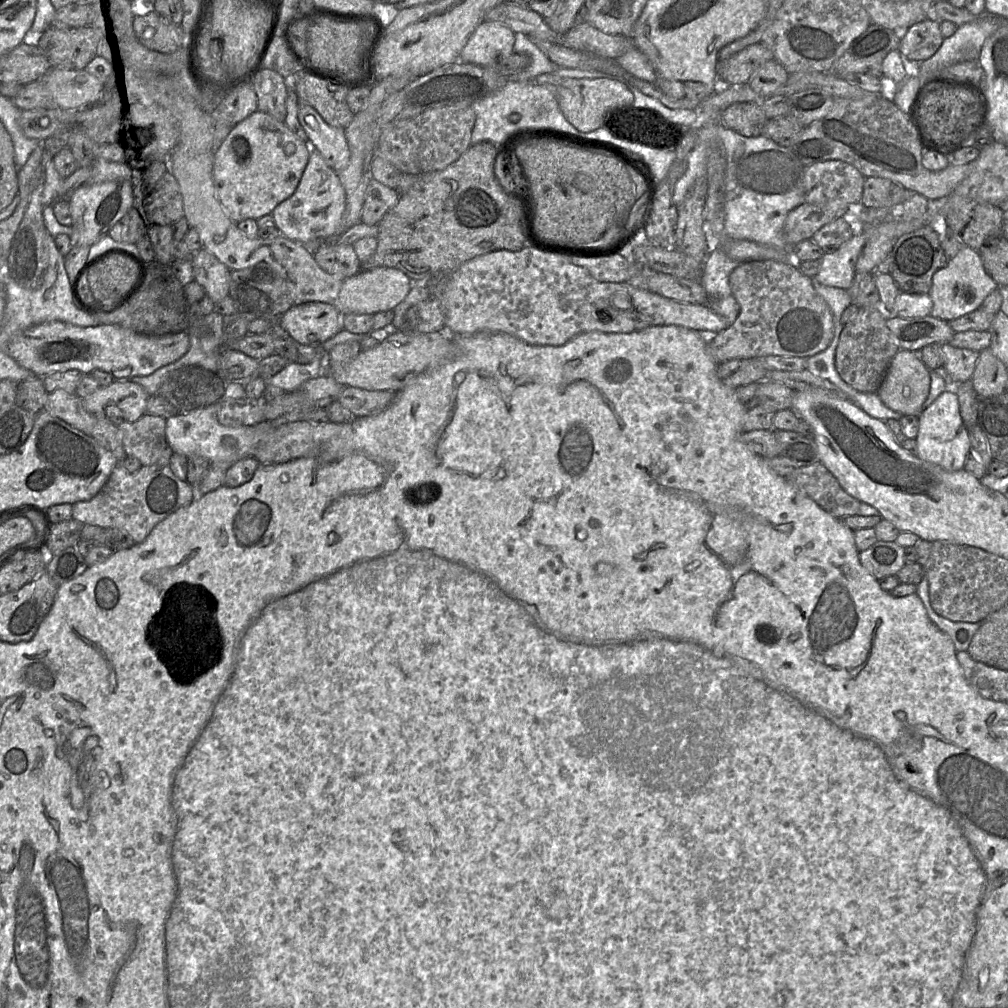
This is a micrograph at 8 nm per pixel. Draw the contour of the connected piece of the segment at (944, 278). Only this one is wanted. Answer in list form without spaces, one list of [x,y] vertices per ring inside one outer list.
[[[962,246],[956,256],[950,258],[945,267],[935,272],[929,292],[933,306],[933,317],[950,321],[981,307],[986,297],[999,285],[986,272],[978,250]]]

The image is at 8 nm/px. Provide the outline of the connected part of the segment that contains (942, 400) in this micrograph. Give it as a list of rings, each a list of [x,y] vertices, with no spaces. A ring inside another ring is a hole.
[[[944,391],[932,404],[923,409],[918,416],[918,421],[919,428],[915,439],[917,456],[946,471],[964,469],[966,456],[972,447],[968,430],[961,418],[957,393]]]

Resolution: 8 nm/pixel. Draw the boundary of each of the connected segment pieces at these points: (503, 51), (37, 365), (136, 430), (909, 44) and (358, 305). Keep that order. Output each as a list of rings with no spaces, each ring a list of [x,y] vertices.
[[[482,21],[465,43],[459,60],[490,67],[514,53],[515,32],[494,21]]]
[[[51,321],[30,327],[14,335],[8,343],[8,354],[20,366],[39,376],[67,370],[78,370],[83,374],[101,370],[110,374],[114,380],[126,381],[135,376],[148,376],[159,368],[177,361],[188,351],[189,347],[190,334],[187,330],[153,336],[136,333],[120,325],[99,324],[94,327],[80,327],[61,321]]]
[[[145,413],[134,422],[117,425],[127,456],[138,459],[142,466],[168,466],[173,451],[166,439],[165,424],[164,418]]]
[[[926,18],[901,32],[899,51],[909,65],[929,59],[941,47],[944,38],[939,23]]]
[[[376,267],[360,270],[356,275],[344,279],[337,299],[333,303],[342,315],[371,314],[392,311],[407,296],[411,289],[411,280],[398,269]]]

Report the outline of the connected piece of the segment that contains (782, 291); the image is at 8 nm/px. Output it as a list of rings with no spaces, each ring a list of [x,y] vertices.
[[[774,260],[744,262],[737,266],[731,272],[729,282],[733,296],[735,297],[740,306],[740,313],[733,324],[729,325],[726,329],[717,333],[709,340],[709,351],[718,364],[724,363],[732,359],[758,358],[761,356],[768,355],[810,357],[819,352],[824,351],[830,345],[834,335],[834,322],[831,309],[827,302],[824,300],[824,298],[814,288],[811,278],[803,275],[798,270],[797,266],[793,266],[788,263],[781,263]]]

